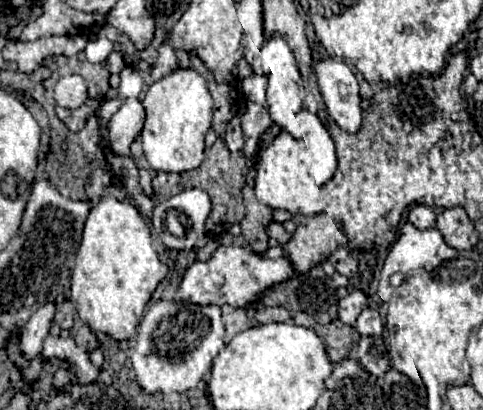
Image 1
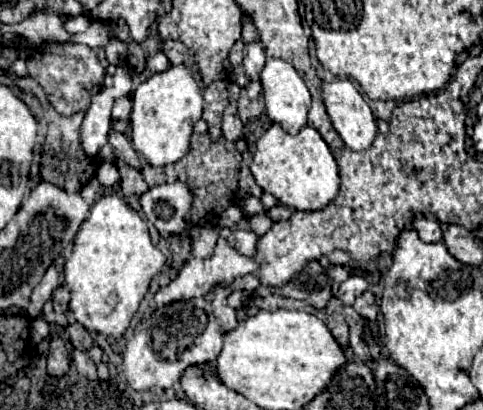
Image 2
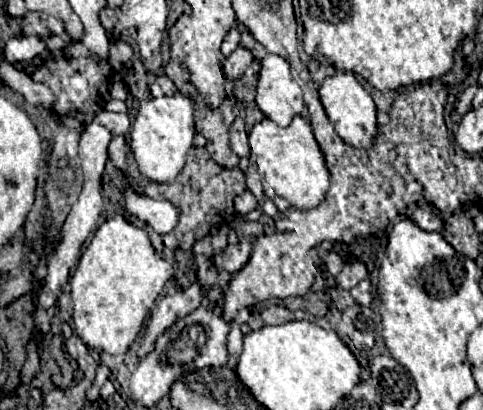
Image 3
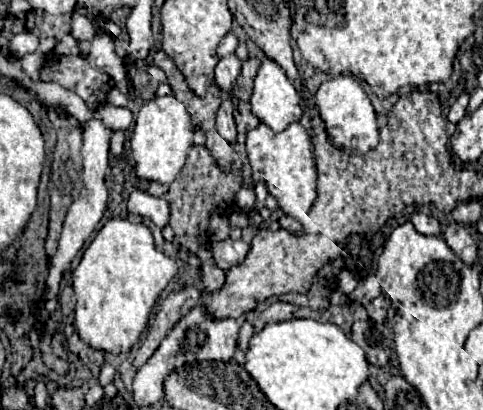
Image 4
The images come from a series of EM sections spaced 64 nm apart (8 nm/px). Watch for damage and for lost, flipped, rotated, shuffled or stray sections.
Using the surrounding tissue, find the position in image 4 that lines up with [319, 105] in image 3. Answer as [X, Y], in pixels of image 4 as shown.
[316, 109]

